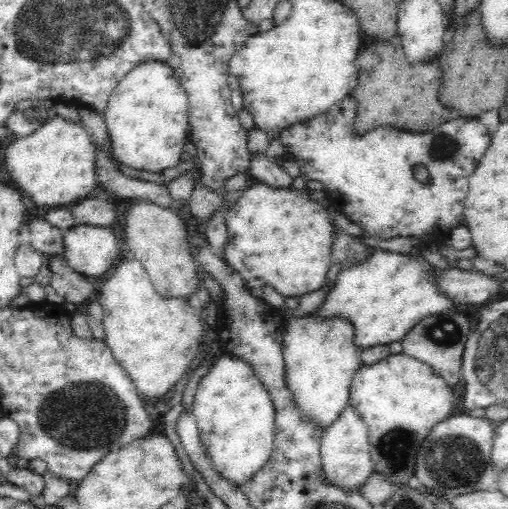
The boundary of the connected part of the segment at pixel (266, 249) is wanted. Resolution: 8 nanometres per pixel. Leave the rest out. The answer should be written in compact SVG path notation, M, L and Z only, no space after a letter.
M257 184L244 189L242 196L226 212L227 235L225 258L227 263L247 282L254 278L264 280L283 297L299 298L306 292L320 290L326 280L326 272L331 266L332 243L335 226L328 209L311 199L310 193L293 188L274 188L267 184Z

